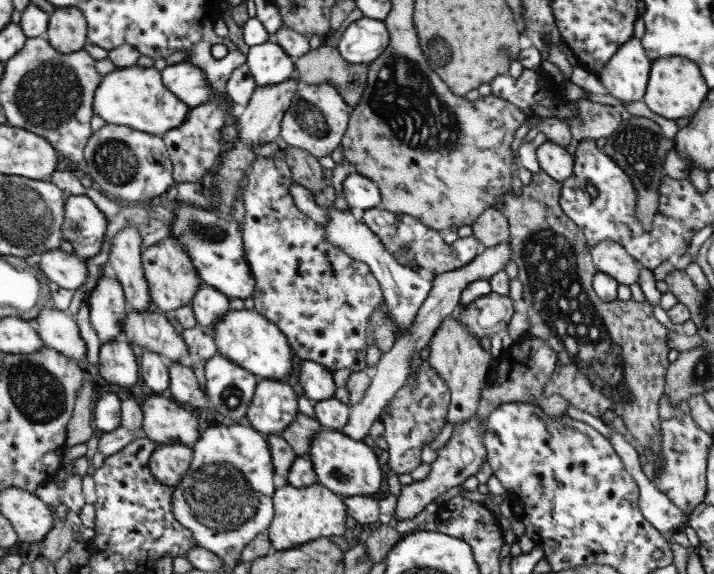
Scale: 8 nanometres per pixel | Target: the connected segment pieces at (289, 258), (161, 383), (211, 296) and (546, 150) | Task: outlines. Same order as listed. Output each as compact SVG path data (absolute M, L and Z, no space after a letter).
M283 145L271 157L256 156L251 162L241 199L245 210L241 238L250 276L254 280L253 310L268 322L275 323L285 335L292 352L302 360L315 362L330 371L366 370L365 326L375 308L383 302L382 290L365 263L331 245L325 239L323 225L297 210L293 197L289 195L292 182L292 175L283 159Z
M142 349L138 372L143 384L150 388L153 393L159 394L162 390L169 388L169 371L167 371L166 361L161 355Z
M201 282L189 302L196 324L207 329L219 323L229 308L229 299L215 288Z
M545 140L536 148L536 159L540 171L551 179L562 183L571 180L574 161L565 147Z

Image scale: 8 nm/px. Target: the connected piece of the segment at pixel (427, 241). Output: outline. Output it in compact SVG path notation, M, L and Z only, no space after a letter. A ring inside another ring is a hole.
M379 207L370 208L358 214L362 222L367 225L367 228L375 234L380 243L391 254L398 253L400 248L406 247L408 257L411 258L409 260L409 268L413 264L416 264L417 268L425 268L433 276L469 264L469 261L480 250L479 241L473 235L463 238L457 237L451 244L446 244L442 239L441 232L427 228L419 218L415 218L409 214L392 213Z

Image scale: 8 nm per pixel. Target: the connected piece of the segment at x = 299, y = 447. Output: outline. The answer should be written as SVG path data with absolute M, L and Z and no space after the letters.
M297 412L295 418L293 418L293 422L289 426L285 426L279 435L289 444L296 457L307 457L311 438L319 430L319 427L320 424L317 420L309 418L309 416L303 416L303 414Z

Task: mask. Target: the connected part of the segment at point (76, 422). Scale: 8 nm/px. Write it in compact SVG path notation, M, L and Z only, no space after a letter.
M83 380L81 388L77 390L77 396L75 396L71 418L66 424L65 448L75 446L75 444L83 444L91 438L91 434L93 434L91 410L91 385L88 380Z

